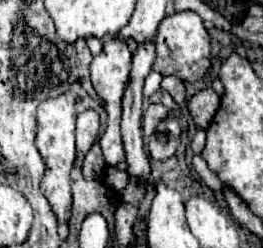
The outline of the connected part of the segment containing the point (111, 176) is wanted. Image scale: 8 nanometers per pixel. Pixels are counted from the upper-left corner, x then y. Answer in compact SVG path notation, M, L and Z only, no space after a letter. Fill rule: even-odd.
M108 167L106 169L106 177L104 177L104 183L114 189L116 193L122 193L122 189L128 185L128 173L126 171L120 171L116 167Z

